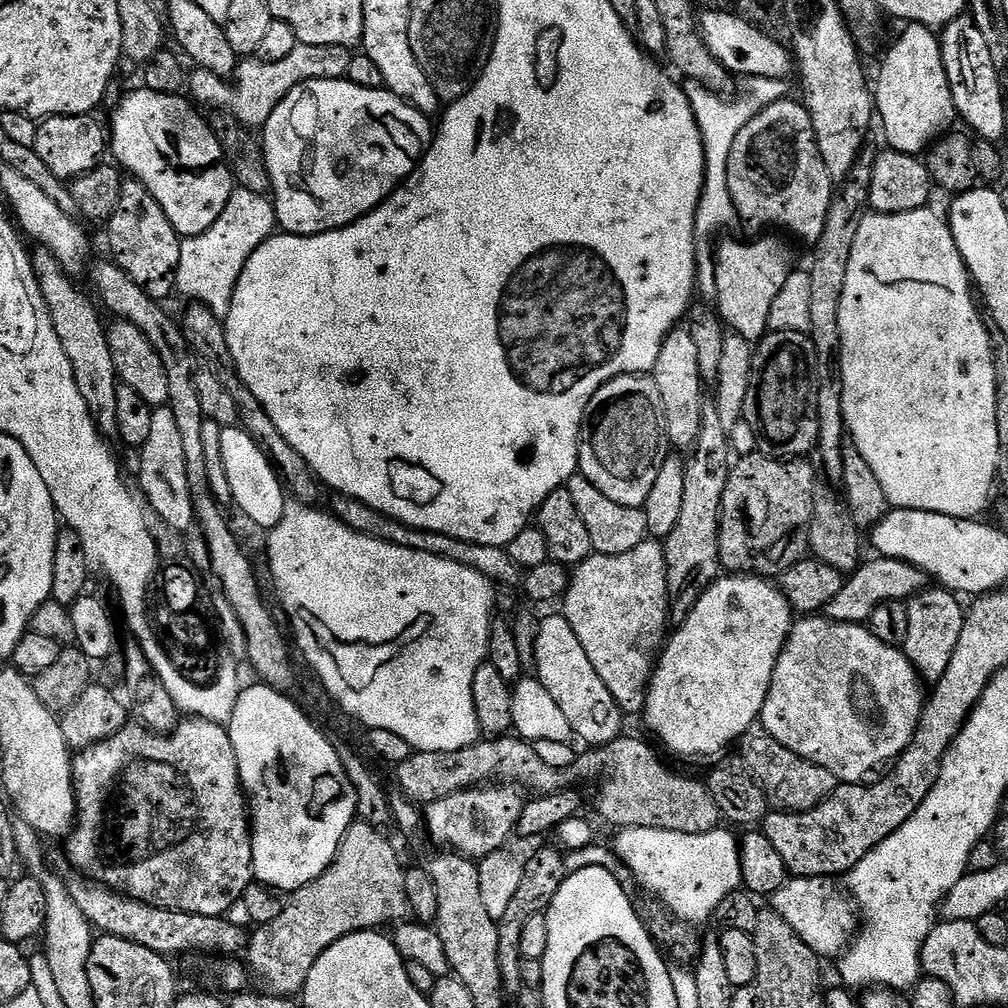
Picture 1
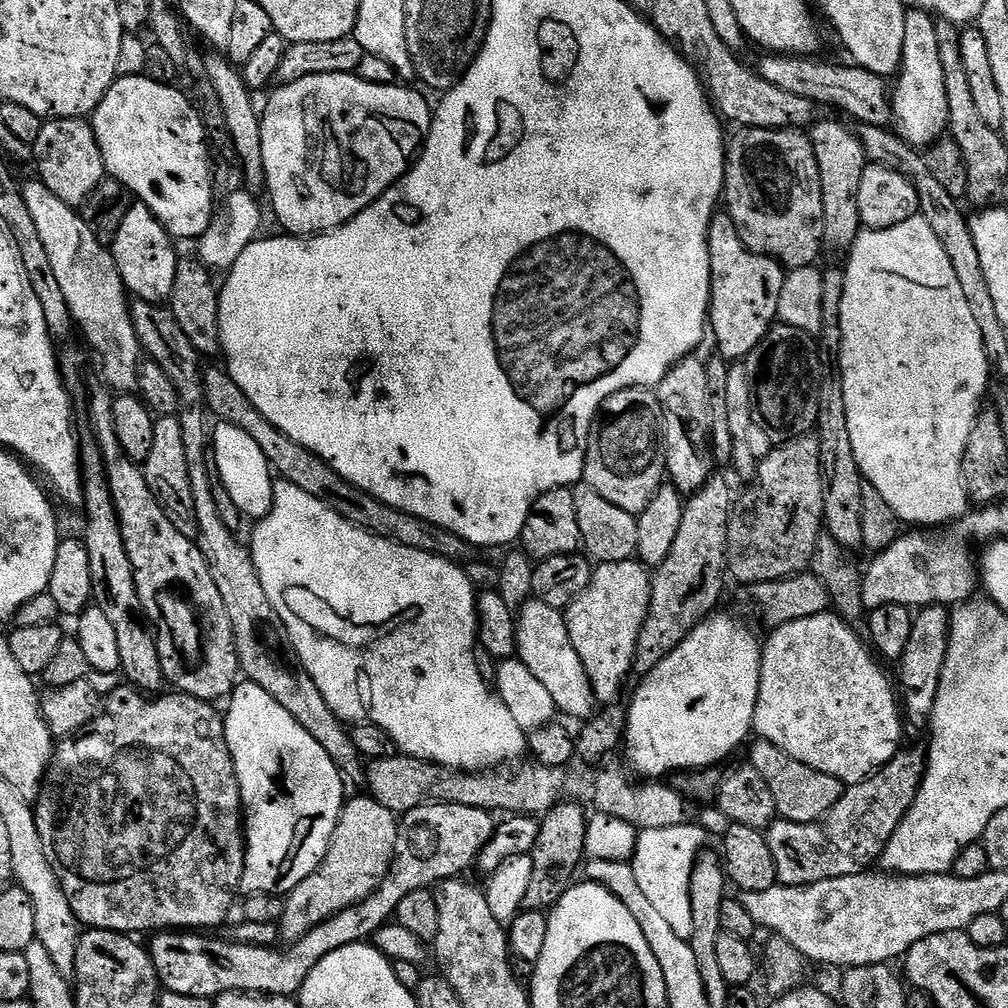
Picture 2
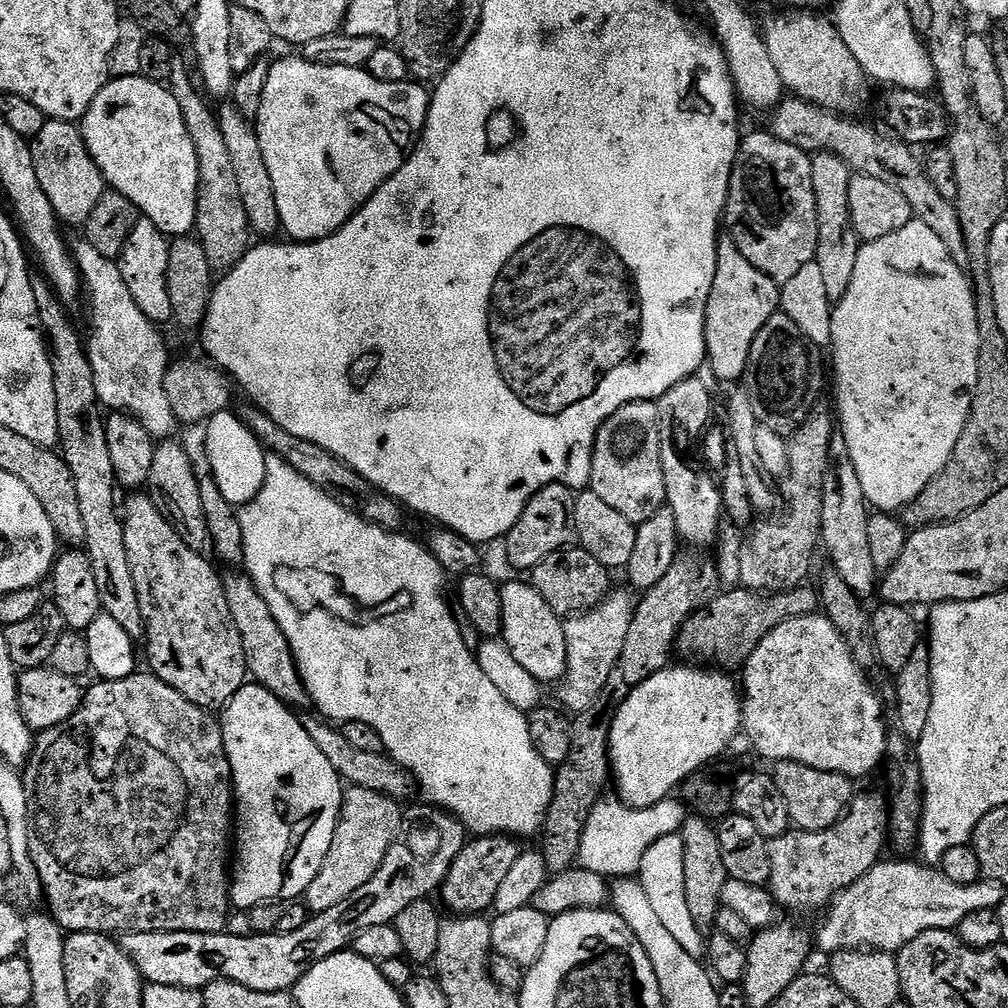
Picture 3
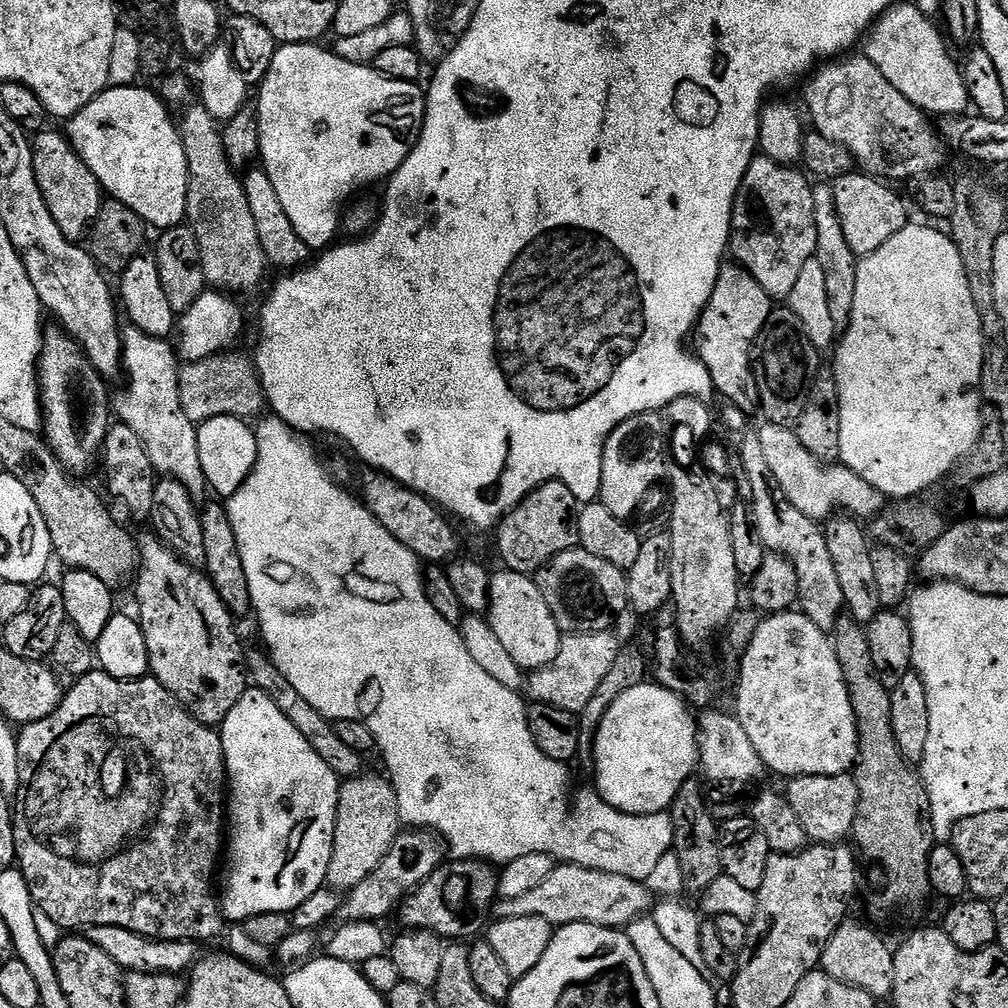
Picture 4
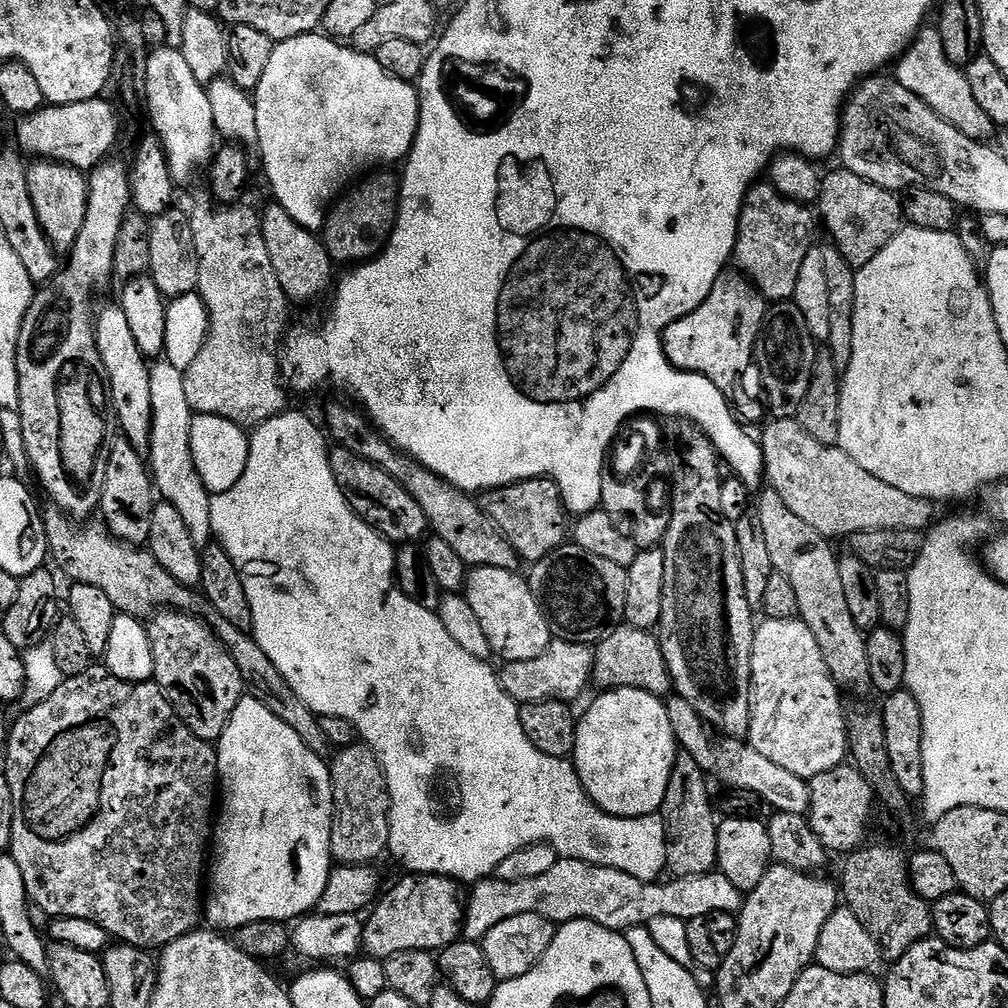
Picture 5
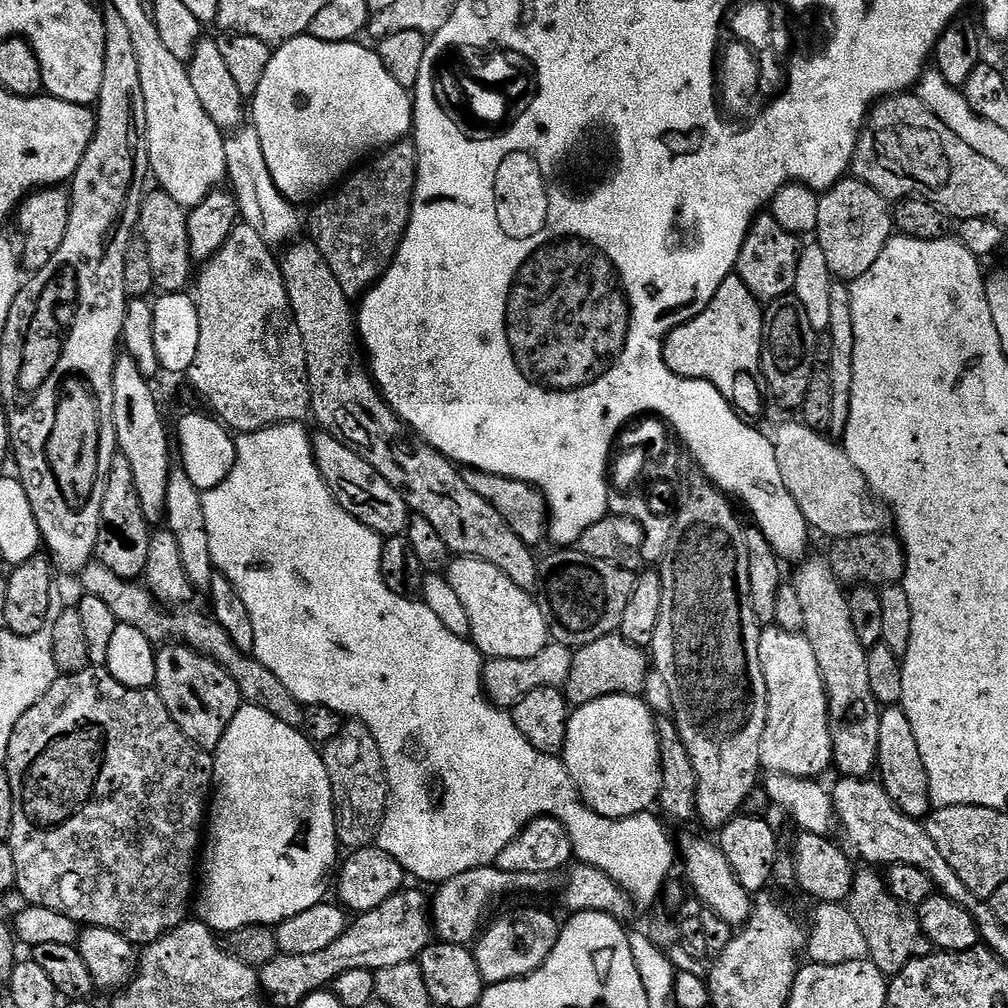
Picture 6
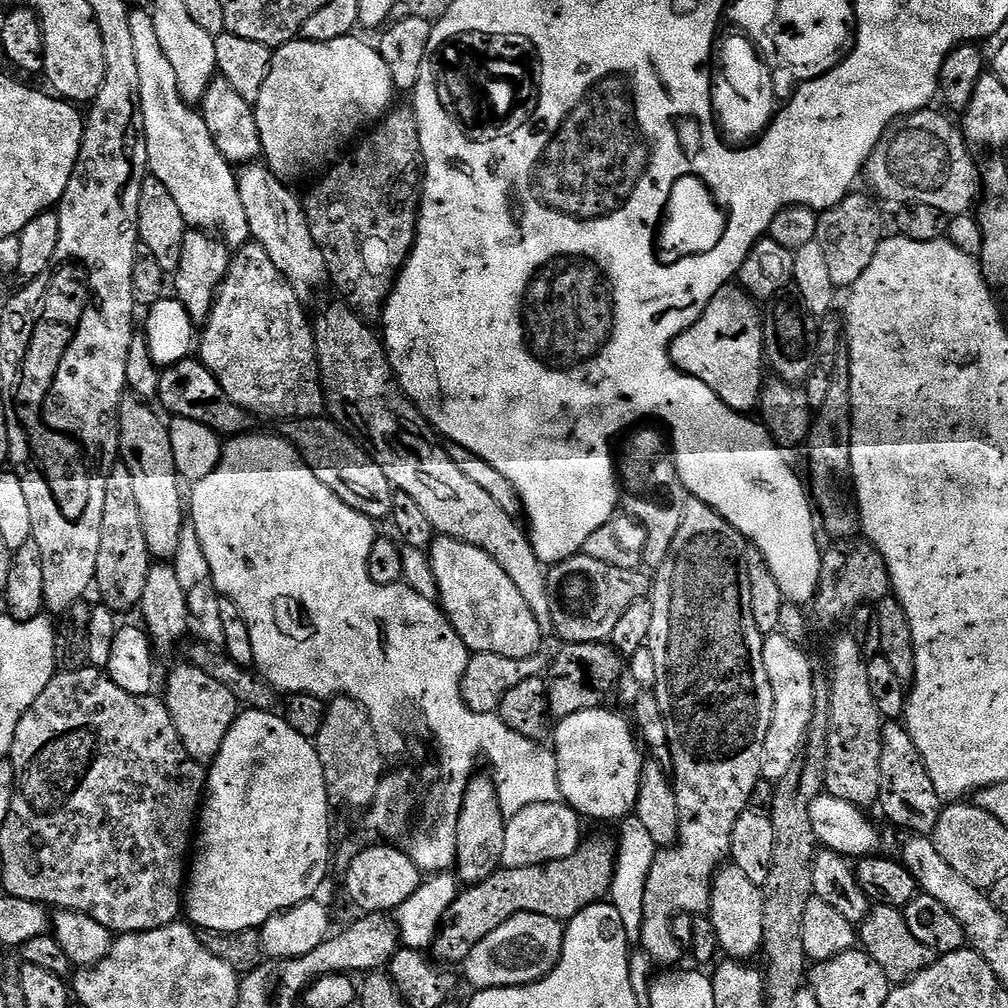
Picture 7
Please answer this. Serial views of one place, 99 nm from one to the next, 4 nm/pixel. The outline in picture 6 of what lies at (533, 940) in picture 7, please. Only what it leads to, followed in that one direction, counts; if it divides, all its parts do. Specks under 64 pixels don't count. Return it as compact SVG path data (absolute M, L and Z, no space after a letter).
M524 908L521 912L502 917L497 924L490 924L474 944L478 970L488 986L507 980L523 980L531 972L539 970L560 937L561 925L558 920L556 924L555 918L540 908Z

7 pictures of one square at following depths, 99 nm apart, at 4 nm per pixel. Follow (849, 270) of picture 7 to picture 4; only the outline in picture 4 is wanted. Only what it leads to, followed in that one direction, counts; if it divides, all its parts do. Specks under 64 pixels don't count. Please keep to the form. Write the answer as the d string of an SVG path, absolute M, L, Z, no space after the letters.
M853 170L833 181L835 209L844 228L848 245L858 258L869 256L905 228L910 222L903 200L881 179L869 173Z

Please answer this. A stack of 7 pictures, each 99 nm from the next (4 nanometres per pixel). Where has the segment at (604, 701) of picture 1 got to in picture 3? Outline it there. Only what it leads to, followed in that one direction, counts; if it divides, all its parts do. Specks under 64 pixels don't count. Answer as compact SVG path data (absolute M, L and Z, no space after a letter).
M512 580L501 587L502 594L502 641L514 654L515 661L532 674L541 685L555 685L563 681L568 671L568 647L564 633L565 621L538 594L538 590L531 582L524 584L520 580Z

